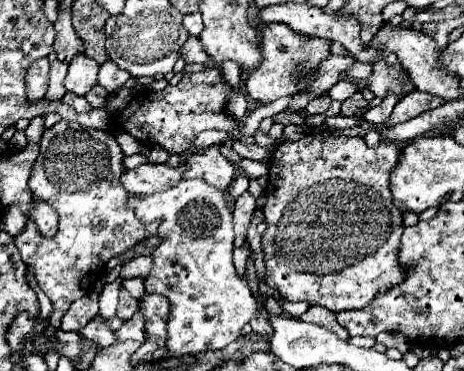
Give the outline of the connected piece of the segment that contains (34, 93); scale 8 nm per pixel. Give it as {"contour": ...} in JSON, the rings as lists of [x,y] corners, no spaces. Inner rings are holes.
{"contour":[[[40,59],[28,69],[28,73],[26,73],[26,95],[28,95],[26,99],[28,99],[28,103],[36,103],[46,95],[48,69],[50,69],[48,59]]]}

